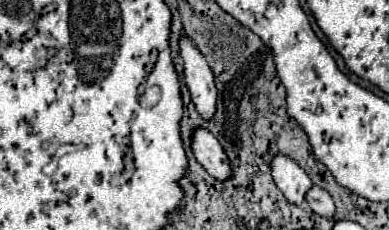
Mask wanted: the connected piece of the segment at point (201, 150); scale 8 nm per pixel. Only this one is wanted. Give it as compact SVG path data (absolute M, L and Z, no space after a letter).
M196 128L192 136L192 152L196 160L204 166L204 170L216 178L226 180L230 176L230 162L224 154L218 140L214 140L214 134L206 128Z

